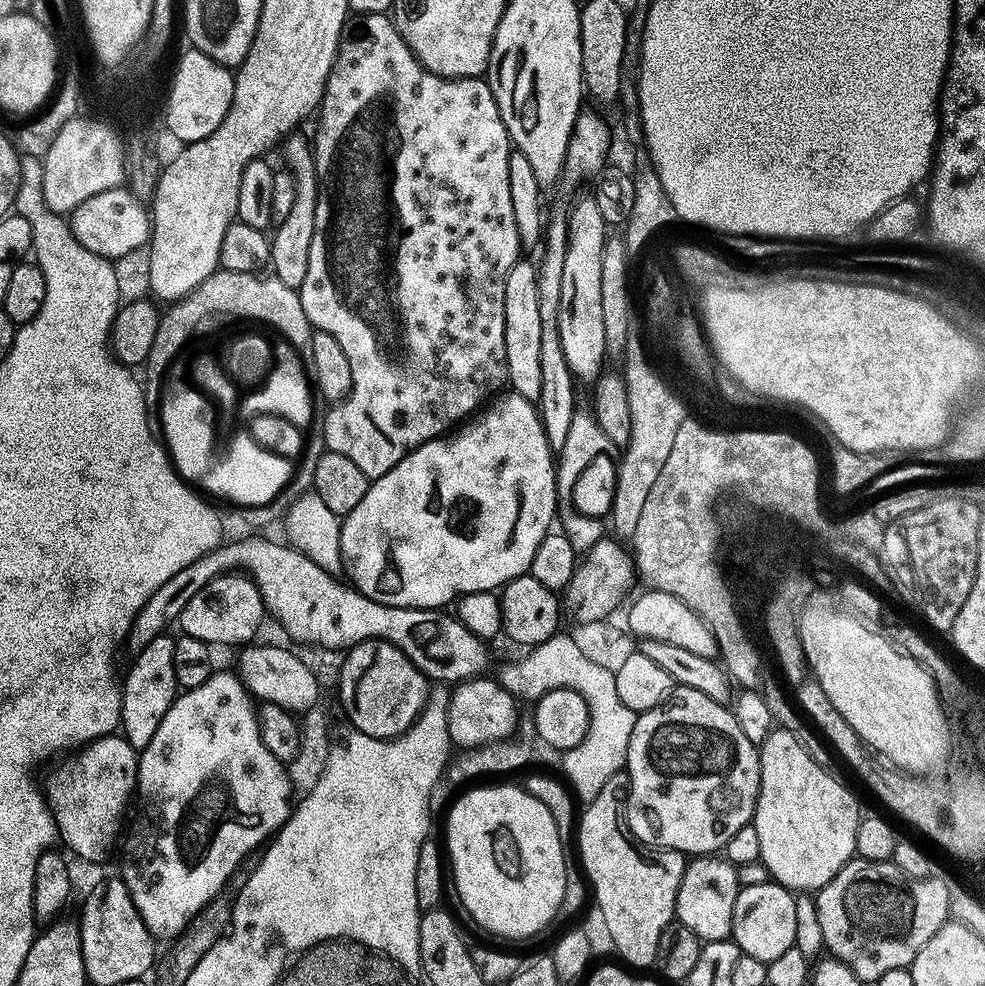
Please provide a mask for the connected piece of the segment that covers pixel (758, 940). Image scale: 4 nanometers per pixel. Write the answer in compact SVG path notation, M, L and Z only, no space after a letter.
M774 882L767 883L741 887L734 906L732 936L743 955L771 966L775 960L793 951L791 948L796 944L800 920L796 917L796 906L791 902L788 890Z

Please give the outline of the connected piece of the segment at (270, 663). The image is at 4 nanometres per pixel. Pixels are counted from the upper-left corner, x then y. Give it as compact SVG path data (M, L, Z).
M256 648L246 649L240 656L238 675L249 693L257 701L265 700L265 705L293 714L312 714L321 707L319 678L294 653L284 648L264 648L261 652Z

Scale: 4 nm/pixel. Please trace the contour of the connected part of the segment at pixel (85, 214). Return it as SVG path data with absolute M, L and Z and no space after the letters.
M121 187L110 191L102 192L90 200L84 202L78 210L70 217L69 227L72 230L72 236L82 246L85 246L91 253L98 254L104 259L116 262L118 258L124 258L136 253L138 250L144 249L151 243L153 221L151 219L151 211L144 203L128 188Z

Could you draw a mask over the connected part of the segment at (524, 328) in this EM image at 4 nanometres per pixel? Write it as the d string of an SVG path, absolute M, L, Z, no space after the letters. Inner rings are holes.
M520 260L509 271L504 285L506 306L506 346L508 347L508 380L516 383L515 391L527 400L539 401L542 394L542 272L532 260Z

